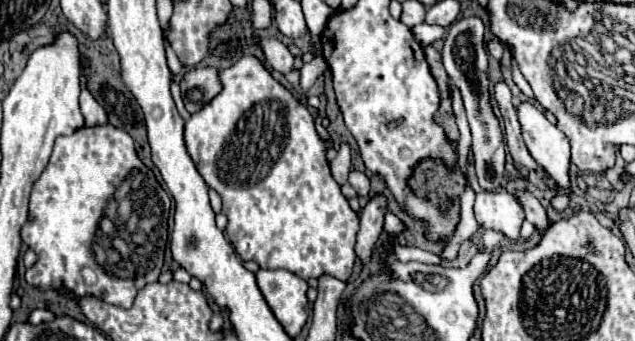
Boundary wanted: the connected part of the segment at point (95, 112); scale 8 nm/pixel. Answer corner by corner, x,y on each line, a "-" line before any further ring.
81,78
81,112
85,118
85,126
101,126
107,122
107,112
97,104
97,100
85,88
85,78

